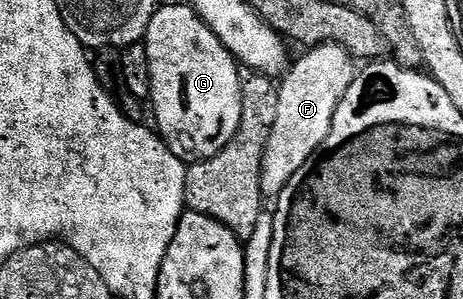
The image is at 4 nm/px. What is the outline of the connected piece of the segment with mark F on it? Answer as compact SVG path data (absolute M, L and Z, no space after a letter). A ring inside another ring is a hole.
M320 43L318 47L308 48L304 54L305 56L298 63L296 60L286 70L277 89L279 110L275 116L275 129L271 129L271 137L267 141L267 153L263 153L263 169L261 170L261 194L265 197L281 195L283 189L291 181L291 177L295 177L295 173L299 173L299 169L303 169L303 165L307 165L307 161L317 152L319 145L323 145L331 129L335 109L347 93L349 86L353 84L355 60L338 43Z

